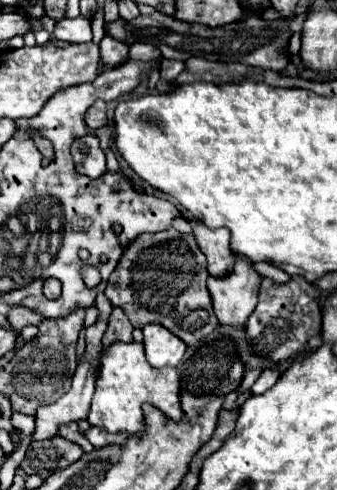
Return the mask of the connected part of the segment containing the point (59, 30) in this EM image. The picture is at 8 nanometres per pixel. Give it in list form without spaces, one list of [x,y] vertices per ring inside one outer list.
[[[77,16],[77,18],[73,18],[73,20],[69,20],[69,18],[59,20],[59,22],[55,24],[53,36],[55,36],[57,40],[69,42],[69,44],[89,42],[89,40],[93,38],[93,34],[91,34],[91,20],[85,18],[85,16]]]

